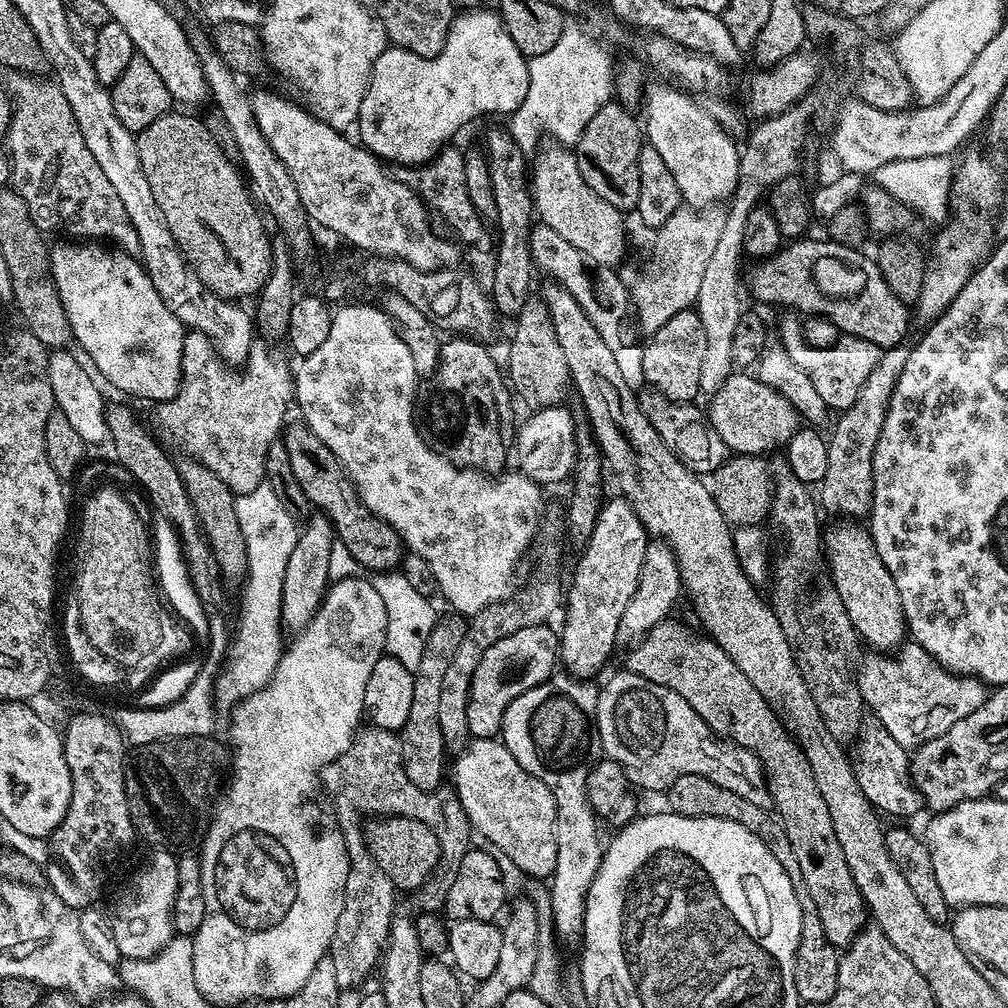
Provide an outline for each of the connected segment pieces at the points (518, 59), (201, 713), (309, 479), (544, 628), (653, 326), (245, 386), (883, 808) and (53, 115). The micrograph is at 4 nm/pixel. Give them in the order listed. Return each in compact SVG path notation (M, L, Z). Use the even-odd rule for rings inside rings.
M487 6L479 8L469 8L460 10L452 17L452 25L448 31L446 38L446 46L442 50L442 54L438 54L434 58L427 60L418 54L410 54L410 50L389 46L378 58L378 62L374 62L374 70L370 74L370 82L366 86L366 94L362 98L362 106L360 107L360 119L358 121L358 129L360 128L359 143L367 148L373 156L381 161L389 162L393 160L396 164L420 164L427 165L436 157L437 152L449 143L448 140L455 134L459 128L464 128L471 122L475 116L492 116L495 112L505 112L511 114L518 110L518 106L522 106L522 102L526 98L526 90L530 90L530 74L528 73L528 60L518 50L518 46L514 46L514 38L510 38L510 34L506 30L506 26L500 21L499 11L492 12Z
M213 615L209 622L209 644L206 651L210 659L204 660L199 674L190 683L183 697L170 705L156 708L140 708L131 706L118 716L118 723L126 737L127 743L132 746L167 740L170 737L208 736L216 728L214 690L218 664L225 657L230 641L230 632L224 629L224 620Z
M291 424L283 433L282 443L290 458L290 470L294 470L294 478L298 478L298 486L302 486L302 494L306 494L309 505L332 521L335 539L350 550L361 569L369 568L372 574L399 569L406 555L404 539L385 520L378 518L378 514L365 508L358 490L348 479L330 446L326 446L318 434L308 429L307 424Z
M547 623L531 624L490 646L486 654L482 654L482 662L478 662L478 670L474 670L474 678L470 682L470 694L466 706L466 726L469 737L477 740L493 739L504 727L506 706L518 698L518 694L526 694L526 690L534 690L542 682L554 675L558 668L558 636L548 629Z
M681 206L670 214L670 218L666 218L660 228L655 229L652 261L645 266L644 273L630 284L630 308L639 331L641 328L644 334L657 332L670 322L670 318L674 318L674 314L689 311L699 301L702 278L710 258L714 258L724 220L725 209L720 206L703 210Z
M189 331L182 346L182 378L180 389L172 400L163 401L156 412L156 424L160 432L176 448L184 451L189 460L196 460L206 466L226 482L226 486L234 494L249 492L265 483L264 463L266 450L277 443L282 429L285 427L284 415L288 412L288 404L294 400L294 372L284 360L276 356L268 356L268 348L260 342L253 343L248 363L242 370L233 370L221 360L216 348L206 334Z
M872 720L863 723L854 744L855 748L858 756L853 761L855 777L873 808L883 815L892 816L914 816L923 810L924 799L912 782L909 751L898 745L881 724Z
M9 71L3 91L14 98L14 115L9 123L6 155L11 163L11 187L24 199L30 218L41 232L61 232L64 238L100 242L109 236L121 252L139 257L138 233L130 226L126 210L114 186L94 162L94 154L82 142L82 130L74 122L70 102L62 98L59 84L36 74Z

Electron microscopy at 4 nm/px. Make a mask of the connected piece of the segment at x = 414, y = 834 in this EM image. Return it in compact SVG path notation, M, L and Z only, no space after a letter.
M389 814L382 816L381 820L370 821L369 819L364 828L364 838L370 854L397 889L421 888L423 884L432 879L436 869L440 867L440 843L434 830L430 830L430 826L414 818Z

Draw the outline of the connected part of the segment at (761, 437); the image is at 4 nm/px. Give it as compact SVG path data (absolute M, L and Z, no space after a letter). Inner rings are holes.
M744 370L733 371L732 375L726 378L726 382L721 386L721 388L714 393L707 401L708 408L706 407L706 415L708 418L709 425L712 431L717 432L718 435L722 438L722 442L726 442L729 453L739 454L741 456L764 456L765 454L771 453L773 450L771 448L776 448L779 446L787 445L788 439L797 432L802 426L802 417L799 412L796 411L794 406L790 406L790 402L786 402L786 398L782 398L779 394L776 393L770 386L766 386L762 381L757 380L755 375L749 374Z

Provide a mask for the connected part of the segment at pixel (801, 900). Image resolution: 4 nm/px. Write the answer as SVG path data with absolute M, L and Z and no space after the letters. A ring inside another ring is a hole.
M682 774L666 789L668 796L667 811L676 812L679 816L690 818L726 818L730 822L738 822L750 830L778 858L782 870L790 878L794 886L794 894L798 898L798 906L802 910L802 934L798 938L798 950L794 958L794 990L798 994L801 1005L816 1004L823 1006L834 998L834 990L838 990L838 966L840 956L837 949L822 934L822 921L818 919L818 910L814 906L814 898L810 898L810 890L806 890L806 882L802 882L802 870L798 870L798 858L794 858L794 850L790 850L790 838L786 838L784 828L777 817L761 805L742 798L742 794L734 794L734 790L726 790L710 778L702 778L702 774ZM768 811L768 812L764 812Z

